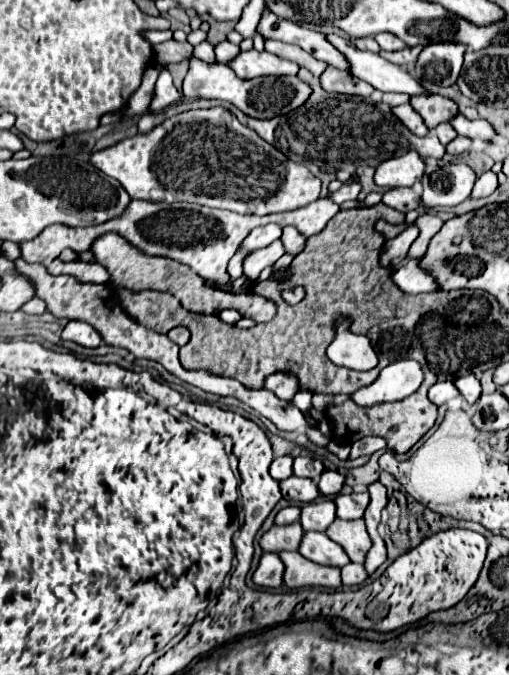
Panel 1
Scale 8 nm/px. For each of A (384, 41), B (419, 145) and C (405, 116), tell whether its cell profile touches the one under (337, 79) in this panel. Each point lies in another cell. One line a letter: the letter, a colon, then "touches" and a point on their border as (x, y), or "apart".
A: apart
B: touches (333, 91)
C: apart

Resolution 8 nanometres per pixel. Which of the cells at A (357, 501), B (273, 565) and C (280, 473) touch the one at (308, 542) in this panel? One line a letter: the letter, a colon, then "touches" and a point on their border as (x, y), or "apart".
A: apart
B: apart
C: apart

